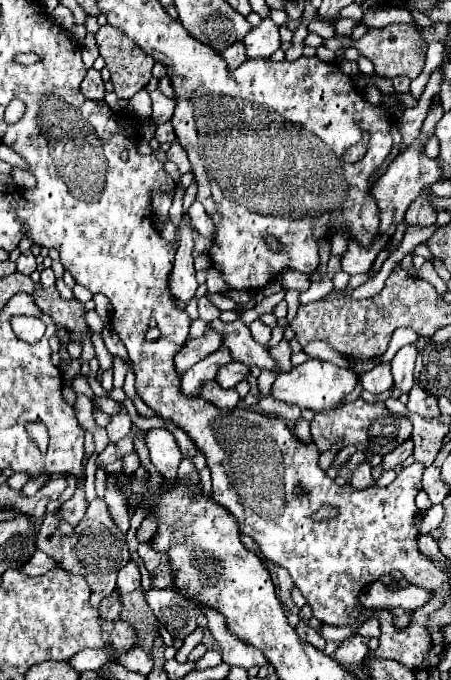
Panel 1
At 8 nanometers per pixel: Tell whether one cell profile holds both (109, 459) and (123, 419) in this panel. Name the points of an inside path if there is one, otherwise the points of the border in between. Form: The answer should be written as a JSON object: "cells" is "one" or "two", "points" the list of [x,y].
{"cells":"two","points":[[111,443],[121,443],[121,441],[123,439],[126,439],[131,433]]}

